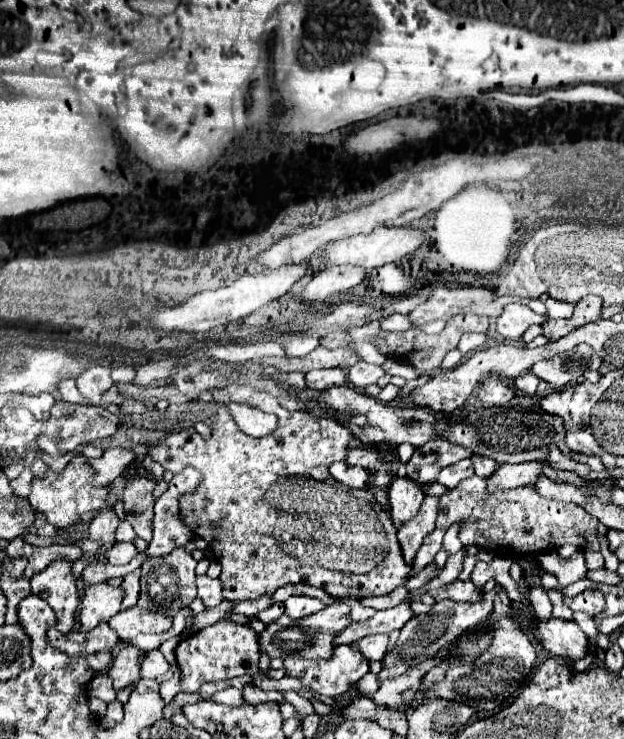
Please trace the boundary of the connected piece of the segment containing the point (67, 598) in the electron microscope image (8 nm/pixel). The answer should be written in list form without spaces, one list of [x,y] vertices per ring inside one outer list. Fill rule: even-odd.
[[[57,560],[31,578],[31,592],[43,598],[55,610],[59,632],[73,630],[75,610],[79,606],[79,592],[71,566],[71,560]]]

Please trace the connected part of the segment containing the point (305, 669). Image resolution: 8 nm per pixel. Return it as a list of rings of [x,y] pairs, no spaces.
[[[337,646],[333,650],[333,656],[327,660],[325,658],[285,658],[285,670],[289,676],[303,680],[305,686],[315,688],[321,696],[337,698],[343,692],[347,692],[361,676],[365,676],[369,672],[369,664],[367,664],[367,658],[361,652],[355,652],[351,646]]]

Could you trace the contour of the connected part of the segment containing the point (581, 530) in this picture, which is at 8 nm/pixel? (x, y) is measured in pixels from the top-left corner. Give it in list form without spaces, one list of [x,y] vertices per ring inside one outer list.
[[[473,474],[463,480],[457,488],[443,494],[439,498],[439,516],[437,528],[449,528],[451,524],[459,524],[459,540],[467,544],[475,544],[479,548],[511,548],[511,550],[489,550],[497,556],[529,556],[541,554],[545,550],[555,550],[563,544],[573,544],[581,552],[599,552],[601,544],[597,538],[599,520],[591,516],[585,508],[577,504],[553,502],[539,496],[539,492],[529,486],[519,486],[505,492],[487,492],[487,478]]]

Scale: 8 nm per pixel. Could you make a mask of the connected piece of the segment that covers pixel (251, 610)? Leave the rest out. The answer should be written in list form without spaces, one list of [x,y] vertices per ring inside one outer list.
[[[261,596],[257,600],[241,600],[241,602],[233,602],[233,612],[245,614],[245,616],[255,616],[257,612],[269,608],[271,604],[273,604],[271,596]]]

